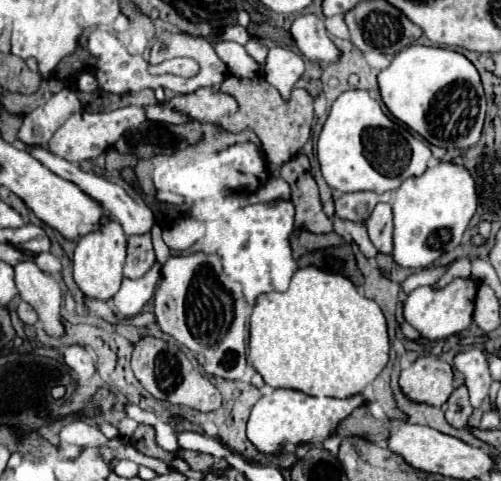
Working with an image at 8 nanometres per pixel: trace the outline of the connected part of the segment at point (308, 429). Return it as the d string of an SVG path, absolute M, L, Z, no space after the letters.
M256 370L256 380L258 382L252 382L254 376L251 379L251 384L258 388L262 394L262 398L256 402L256 406L252 408L252 414L250 414L250 420L248 420L248 440L262 452L262 454L280 454L284 450L284 444L290 442L294 446L298 444L318 444L318 442L324 442L326 438L332 438L336 434L336 428L338 424L354 410L358 408L360 404L364 404L364 398L362 396L352 396L352 398L314 398L310 394L304 394L304 392L298 392L298 390L292 390L292 388L272 388L264 382L262 374Z

